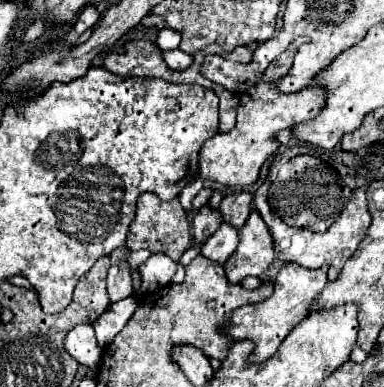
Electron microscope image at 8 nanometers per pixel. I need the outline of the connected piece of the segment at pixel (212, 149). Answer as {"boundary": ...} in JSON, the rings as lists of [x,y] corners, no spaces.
{"boundary":[[[287,49],[281,57],[277,57],[265,69],[263,79],[241,95],[235,127],[229,133],[213,135],[203,143],[201,155],[199,155],[199,169],[203,179],[209,177],[231,187],[243,187],[243,185],[255,183],[259,177],[261,165],[279,149],[277,133],[283,129],[293,129],[303,121],[315,119],[323,111],[323,105],[329,97],[329,91],[325,91],[325,87],[309,85],[297,93],[283,93],[275,87],[275,83],[289,73],[293,65],[293,57],[295,57],[295,51],[291,49]]]}

